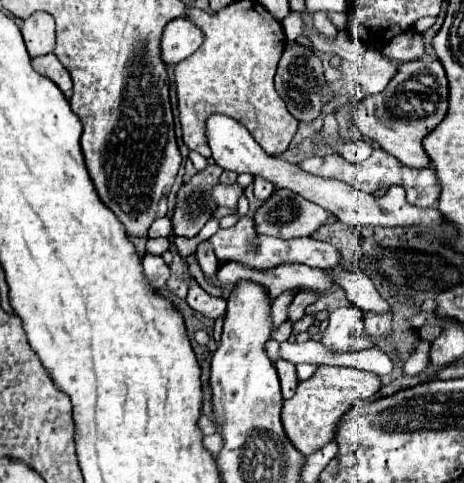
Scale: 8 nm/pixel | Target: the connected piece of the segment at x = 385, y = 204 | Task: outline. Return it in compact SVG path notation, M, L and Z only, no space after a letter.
M212 115L208 119L206 137L208 137L210 149L212 149L212 157L222 169L236 171L236 173L250 173L254 177L262 177L262 179L274 183L276 187L290 189L290 191L306 197L308 201L314 201L316 205L328 209L330 213L334 213L346 225L352 225L352 227L360 227L360 225L438 227L438 225L446 223L446 217L438 209L434 209L434 207L420 209L420 207L410 205L406 201L406 195L404 195L402 187L398 187L398 185L390 187L386 195L374 197L374 195L368 195L364 191L358 191L356 187L350 187L348 183L310 175L310 173L302 171L298 165L292 165L282 157L270 157L270 155L266 155L266 151L262 151L262 147L254 141L254 137L250 135L250 131L244 125L240 125L238 121L230 119L226 115Z

